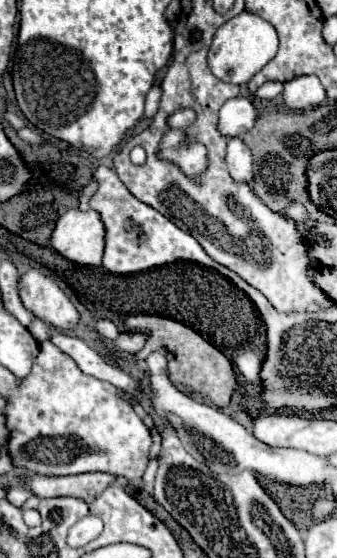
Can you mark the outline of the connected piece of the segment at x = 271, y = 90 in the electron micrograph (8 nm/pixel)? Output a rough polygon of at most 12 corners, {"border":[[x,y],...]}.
{"border":[[266,82],[252,96],[272,100],[282,92],[282,82]]}

